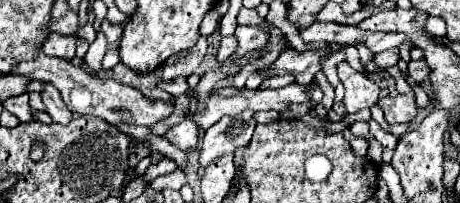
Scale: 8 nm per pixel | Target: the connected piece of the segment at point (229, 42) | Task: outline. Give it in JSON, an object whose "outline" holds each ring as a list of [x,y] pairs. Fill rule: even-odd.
{"outline":[[[231,35],[231,37],[223,37],[221,43],[219,43],[219,49],[217,49],[217,59],[219,59],[219,61],[229,59],[229,57],[235,53],[235,49],[237,49],[235,37],[233,37],[233,35]]]}

